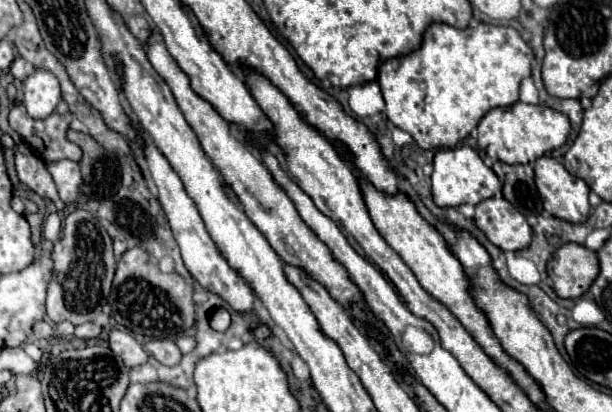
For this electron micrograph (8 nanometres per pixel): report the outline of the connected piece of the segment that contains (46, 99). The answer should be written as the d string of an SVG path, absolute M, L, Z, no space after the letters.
M36 69L24 81L24 107L32 119L46 119L54 113L60 99L58 79L50 71Z

